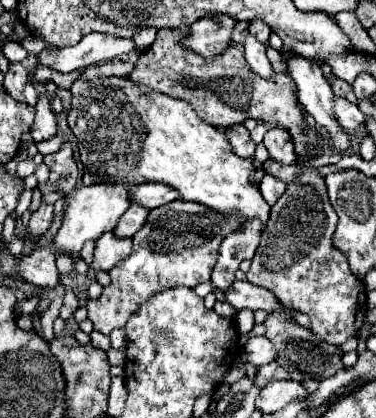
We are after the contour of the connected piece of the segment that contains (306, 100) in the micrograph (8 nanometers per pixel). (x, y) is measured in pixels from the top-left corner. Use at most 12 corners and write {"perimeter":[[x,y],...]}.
{"perimeter":[[286,55],[298,101],[338,151],[350,137],[332,117],[332,87],[320,65]]}

